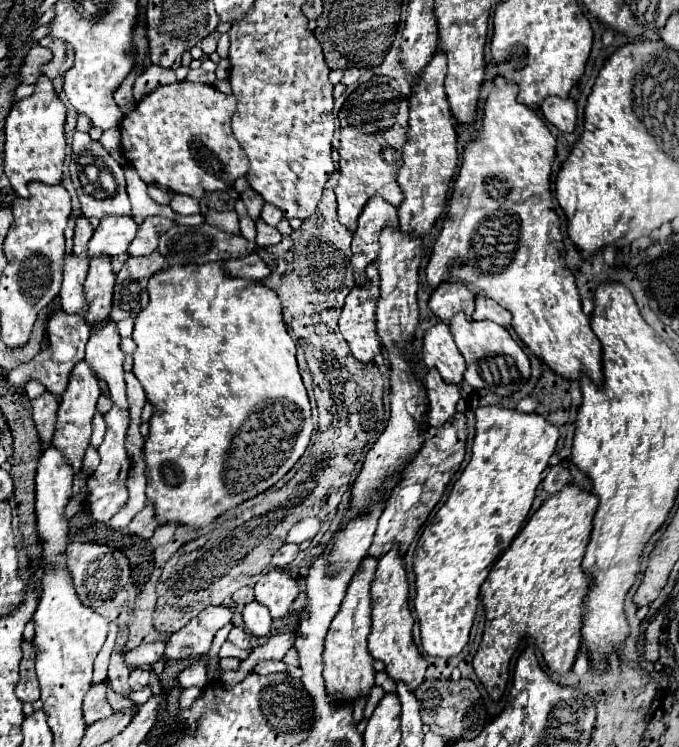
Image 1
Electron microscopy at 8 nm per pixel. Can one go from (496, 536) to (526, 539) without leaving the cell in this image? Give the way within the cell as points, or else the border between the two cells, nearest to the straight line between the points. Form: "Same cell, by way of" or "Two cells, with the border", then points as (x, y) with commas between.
Two cells, with the border (488, 575), (496, 561), (504, 554), (504, 551), (508, 549), (510, 543), (514, 540), (514, 537), (523, 528), (523, 524), (525, 524), (527, 519)

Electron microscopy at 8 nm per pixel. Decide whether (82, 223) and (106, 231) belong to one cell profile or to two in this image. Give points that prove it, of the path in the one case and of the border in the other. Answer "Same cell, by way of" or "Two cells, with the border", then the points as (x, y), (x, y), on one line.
Two cells, with the border (91, 258), (89, 254), (87, 254), (87, 244), (93, 237), (95, 229)

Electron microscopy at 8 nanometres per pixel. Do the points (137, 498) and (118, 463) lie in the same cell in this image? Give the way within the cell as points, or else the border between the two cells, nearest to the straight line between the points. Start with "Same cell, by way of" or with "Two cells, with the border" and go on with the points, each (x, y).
Two cells, with the border (106, 526), (107, 522), (127, 503), (127, 500), (129, 498), (127, 490), (127, 478), (132, 464)

